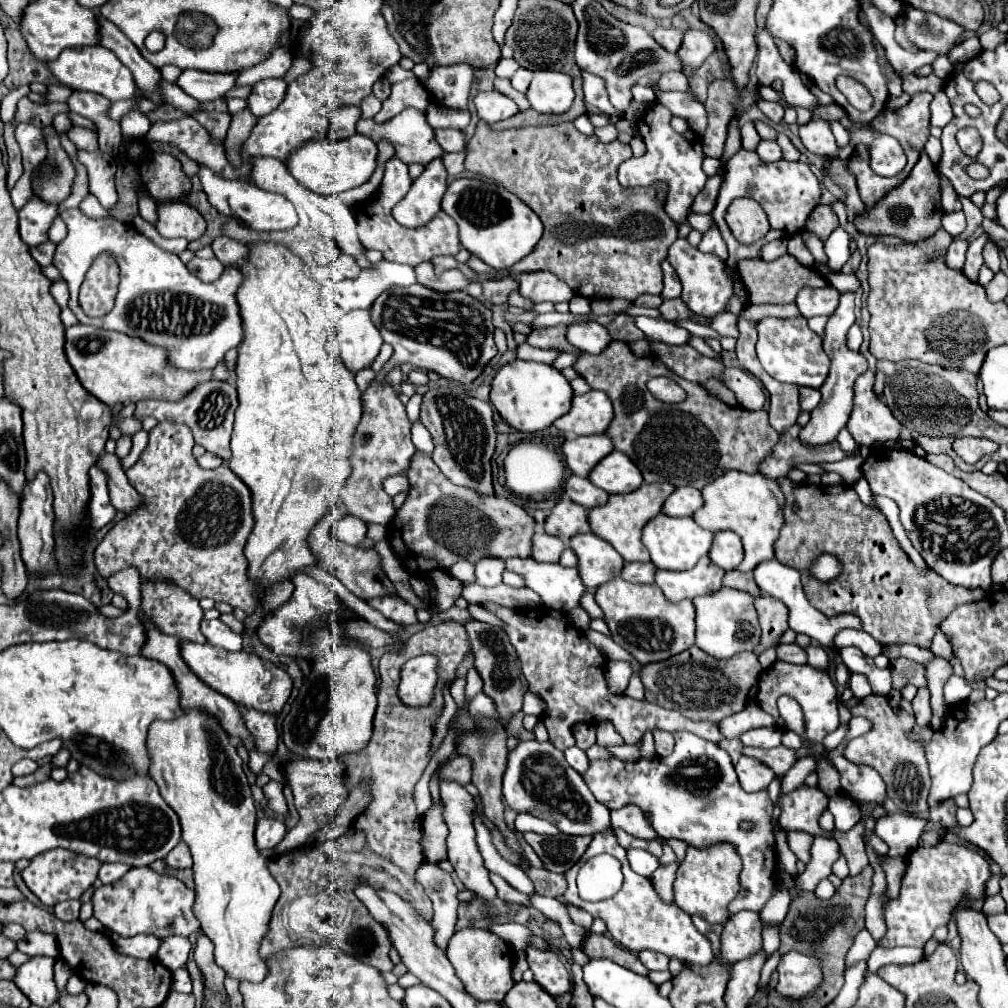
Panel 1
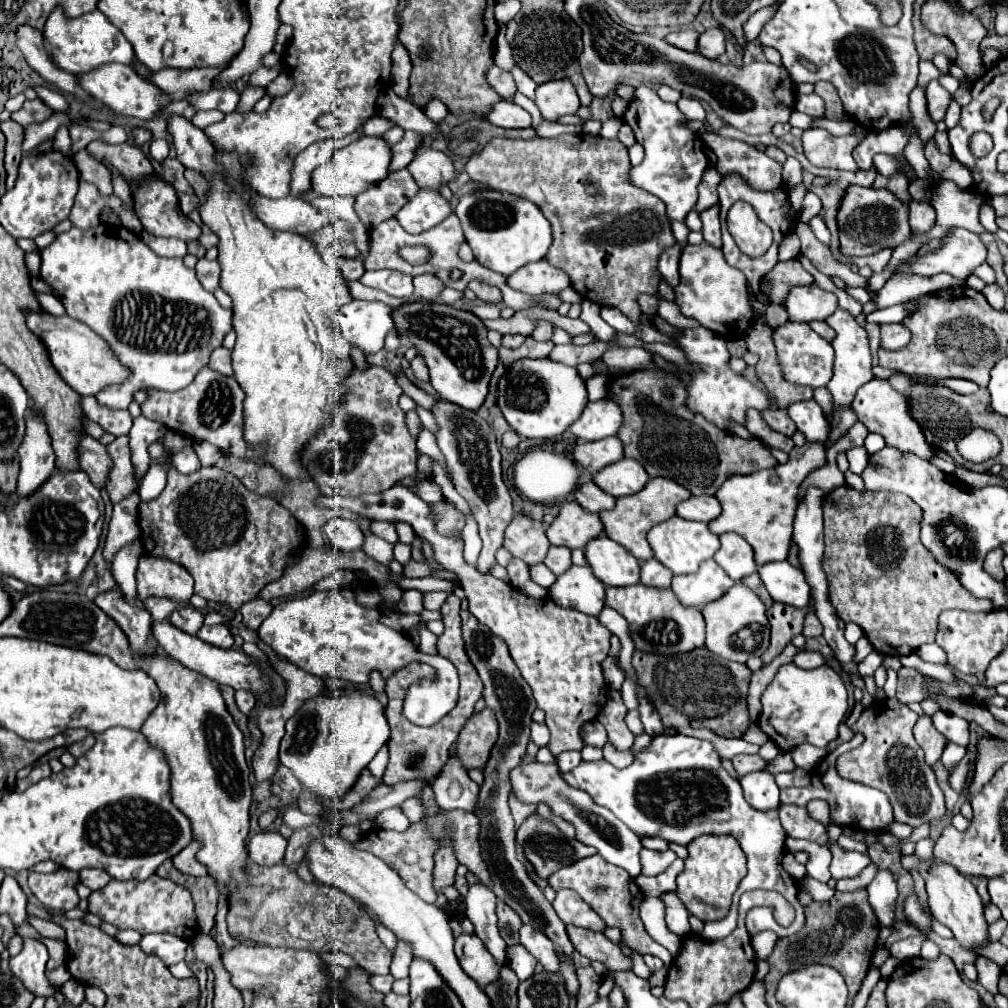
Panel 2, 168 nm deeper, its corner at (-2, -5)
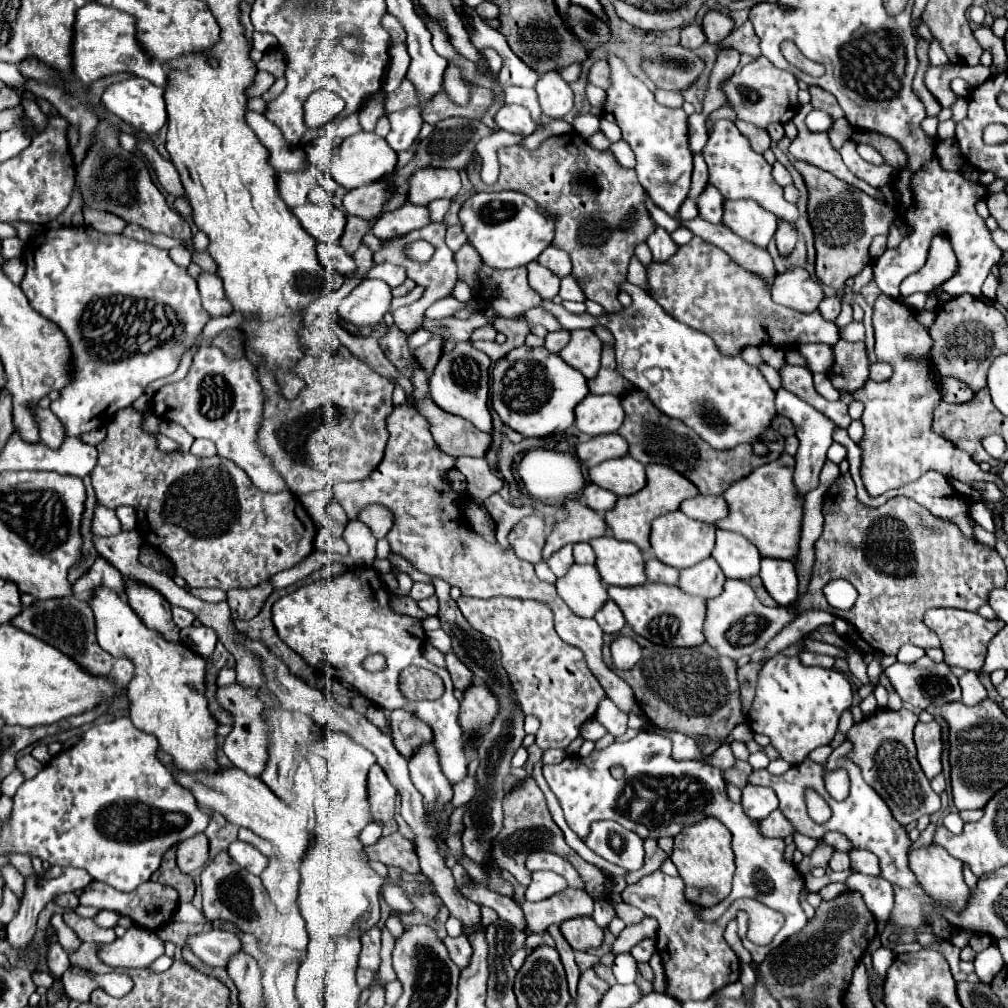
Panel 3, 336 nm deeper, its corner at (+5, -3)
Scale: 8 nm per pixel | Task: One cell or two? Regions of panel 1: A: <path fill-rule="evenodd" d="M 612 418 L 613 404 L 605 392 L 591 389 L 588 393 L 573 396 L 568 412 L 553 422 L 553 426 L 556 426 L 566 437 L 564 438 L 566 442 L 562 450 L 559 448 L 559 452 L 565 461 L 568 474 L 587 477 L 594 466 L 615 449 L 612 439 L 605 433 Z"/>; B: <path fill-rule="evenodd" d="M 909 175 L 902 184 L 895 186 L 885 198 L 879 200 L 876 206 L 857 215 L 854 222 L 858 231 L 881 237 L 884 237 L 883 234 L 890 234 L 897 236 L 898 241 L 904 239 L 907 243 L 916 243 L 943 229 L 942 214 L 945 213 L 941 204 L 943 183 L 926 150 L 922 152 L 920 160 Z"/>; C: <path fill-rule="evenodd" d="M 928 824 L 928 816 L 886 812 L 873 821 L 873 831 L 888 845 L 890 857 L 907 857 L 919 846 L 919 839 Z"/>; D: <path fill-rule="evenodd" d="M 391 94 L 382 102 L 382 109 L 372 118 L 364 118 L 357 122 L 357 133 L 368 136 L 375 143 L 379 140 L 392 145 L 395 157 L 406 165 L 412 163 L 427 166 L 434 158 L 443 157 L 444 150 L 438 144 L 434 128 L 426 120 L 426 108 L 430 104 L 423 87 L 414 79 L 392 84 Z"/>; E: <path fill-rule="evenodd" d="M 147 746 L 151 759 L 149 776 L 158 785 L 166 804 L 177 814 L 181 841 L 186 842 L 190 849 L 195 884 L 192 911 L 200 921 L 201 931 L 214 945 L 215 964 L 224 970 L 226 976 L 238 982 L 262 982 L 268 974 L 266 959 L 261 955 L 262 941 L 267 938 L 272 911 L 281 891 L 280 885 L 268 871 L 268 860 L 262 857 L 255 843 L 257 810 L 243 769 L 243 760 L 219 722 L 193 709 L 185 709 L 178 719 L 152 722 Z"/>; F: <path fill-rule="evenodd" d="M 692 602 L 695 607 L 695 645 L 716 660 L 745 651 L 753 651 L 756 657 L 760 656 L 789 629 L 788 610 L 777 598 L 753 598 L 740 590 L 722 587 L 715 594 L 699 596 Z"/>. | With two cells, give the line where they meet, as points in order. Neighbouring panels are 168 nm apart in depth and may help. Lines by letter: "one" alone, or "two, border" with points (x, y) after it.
A: two, border (604, 433), (584, 435), (565, 436)
B: one
C: one
D: two, border (424, 111), (407, 106), (390, 119), (380, 122), (374, 119)
E: one
F: two, border (754, 598), (752, 602), (760, 628), (760, 635), (753, 650)

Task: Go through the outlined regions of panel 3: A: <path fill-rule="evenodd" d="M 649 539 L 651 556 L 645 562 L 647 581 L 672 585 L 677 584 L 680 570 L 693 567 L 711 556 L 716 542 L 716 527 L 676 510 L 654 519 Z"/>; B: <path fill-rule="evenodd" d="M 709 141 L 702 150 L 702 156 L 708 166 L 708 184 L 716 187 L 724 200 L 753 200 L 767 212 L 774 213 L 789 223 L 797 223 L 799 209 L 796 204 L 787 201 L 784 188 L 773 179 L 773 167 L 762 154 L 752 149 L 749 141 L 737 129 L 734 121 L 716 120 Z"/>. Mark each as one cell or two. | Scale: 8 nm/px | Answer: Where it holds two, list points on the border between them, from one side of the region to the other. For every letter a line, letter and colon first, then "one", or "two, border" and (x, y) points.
A: two, border (650, 556), (665, 564), (679, 570)
B: one

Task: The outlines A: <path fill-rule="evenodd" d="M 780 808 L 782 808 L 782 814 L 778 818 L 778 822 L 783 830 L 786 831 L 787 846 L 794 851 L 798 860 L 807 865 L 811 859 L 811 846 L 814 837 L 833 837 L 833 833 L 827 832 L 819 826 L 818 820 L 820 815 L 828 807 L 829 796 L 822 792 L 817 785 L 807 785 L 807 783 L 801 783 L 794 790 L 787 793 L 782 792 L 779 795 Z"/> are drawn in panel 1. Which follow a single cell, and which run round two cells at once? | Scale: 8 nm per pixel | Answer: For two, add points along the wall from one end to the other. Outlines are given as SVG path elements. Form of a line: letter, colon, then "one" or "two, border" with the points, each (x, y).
A: two, border (786, 831), (798, 830), (807, 832), (813, 837)

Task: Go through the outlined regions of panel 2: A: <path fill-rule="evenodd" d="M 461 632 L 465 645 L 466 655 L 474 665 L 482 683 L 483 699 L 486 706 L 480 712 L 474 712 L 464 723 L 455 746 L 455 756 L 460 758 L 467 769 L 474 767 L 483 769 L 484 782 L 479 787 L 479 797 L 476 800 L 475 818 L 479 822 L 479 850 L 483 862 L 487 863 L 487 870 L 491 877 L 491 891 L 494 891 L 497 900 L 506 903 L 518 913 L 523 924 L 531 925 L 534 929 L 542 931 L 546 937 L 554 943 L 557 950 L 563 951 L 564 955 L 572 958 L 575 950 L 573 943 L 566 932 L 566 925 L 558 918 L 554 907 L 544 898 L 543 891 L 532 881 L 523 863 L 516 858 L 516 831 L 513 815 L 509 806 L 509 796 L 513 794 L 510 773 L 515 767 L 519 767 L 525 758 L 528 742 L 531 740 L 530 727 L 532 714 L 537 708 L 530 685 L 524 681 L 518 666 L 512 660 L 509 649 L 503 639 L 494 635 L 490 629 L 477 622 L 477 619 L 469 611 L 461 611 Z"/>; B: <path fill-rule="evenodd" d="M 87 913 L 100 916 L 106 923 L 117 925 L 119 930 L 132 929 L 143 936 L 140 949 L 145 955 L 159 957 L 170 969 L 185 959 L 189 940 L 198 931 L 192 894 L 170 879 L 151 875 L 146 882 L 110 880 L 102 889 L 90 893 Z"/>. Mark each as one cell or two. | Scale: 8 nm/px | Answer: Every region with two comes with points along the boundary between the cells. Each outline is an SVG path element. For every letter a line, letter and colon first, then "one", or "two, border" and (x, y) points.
A: two, border (485, 707), (487, 706), (494, 713), (498, 734), (489, 750), (489, 756), (483, 768)
B: two, border (143, 936), (149, 932), (169, 933), (181, 937), (188, 942)

